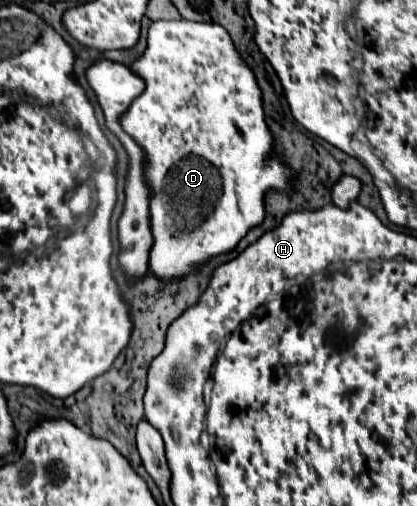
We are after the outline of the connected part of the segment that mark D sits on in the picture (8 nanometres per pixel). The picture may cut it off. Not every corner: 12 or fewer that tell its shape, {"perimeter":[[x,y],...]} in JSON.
{"perimeter":[[156,21],[122,127],[156,277],[196,273],[290,191],[216,23]]}

